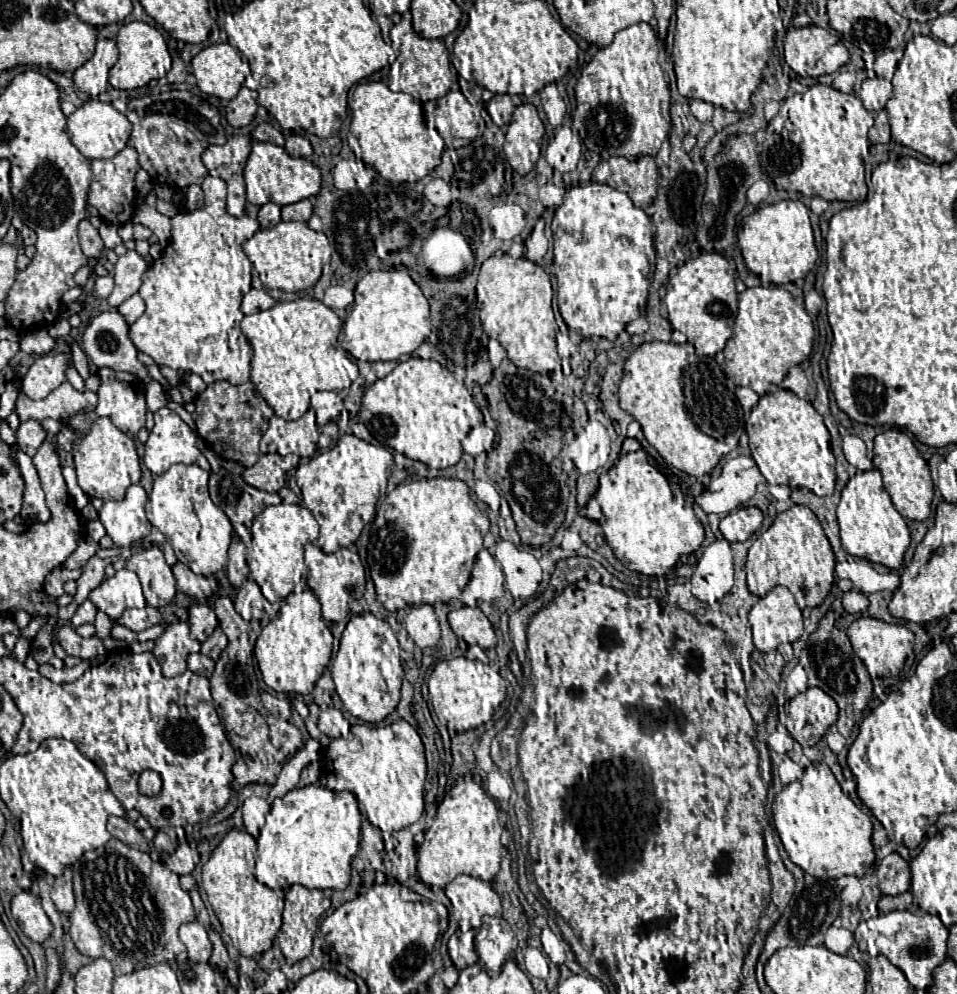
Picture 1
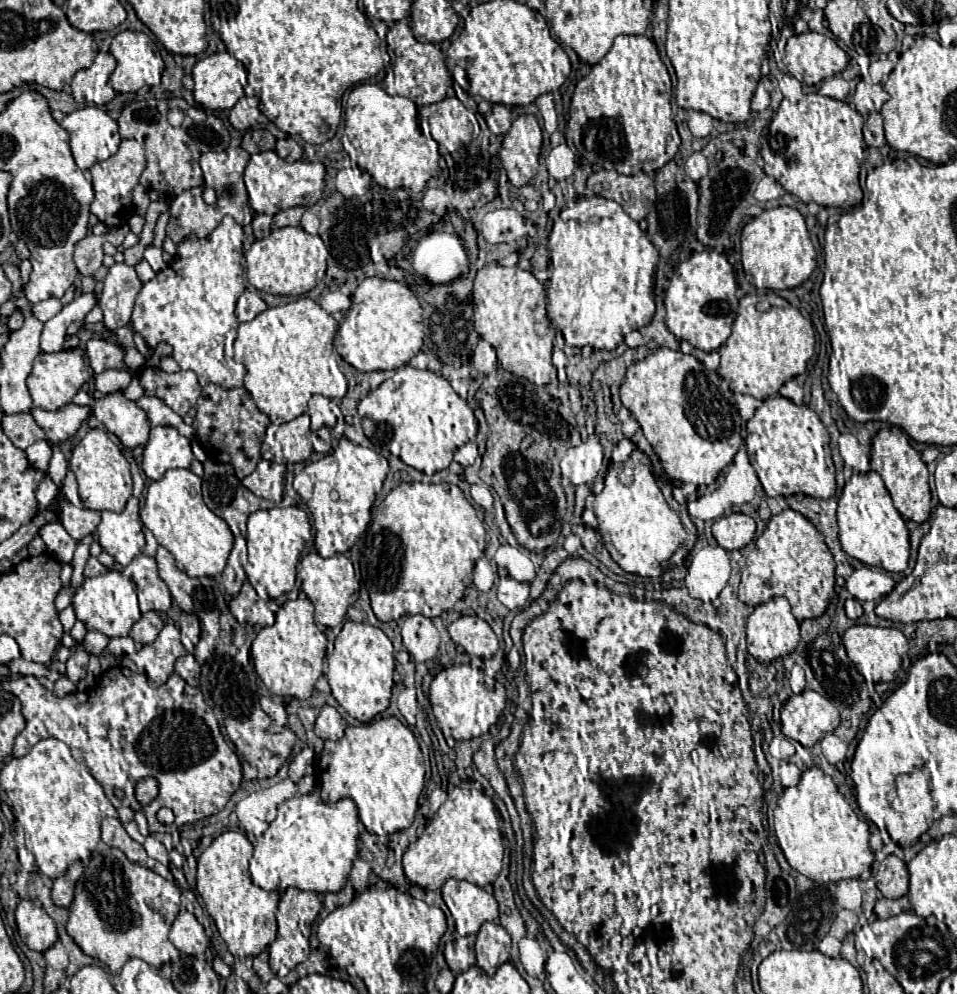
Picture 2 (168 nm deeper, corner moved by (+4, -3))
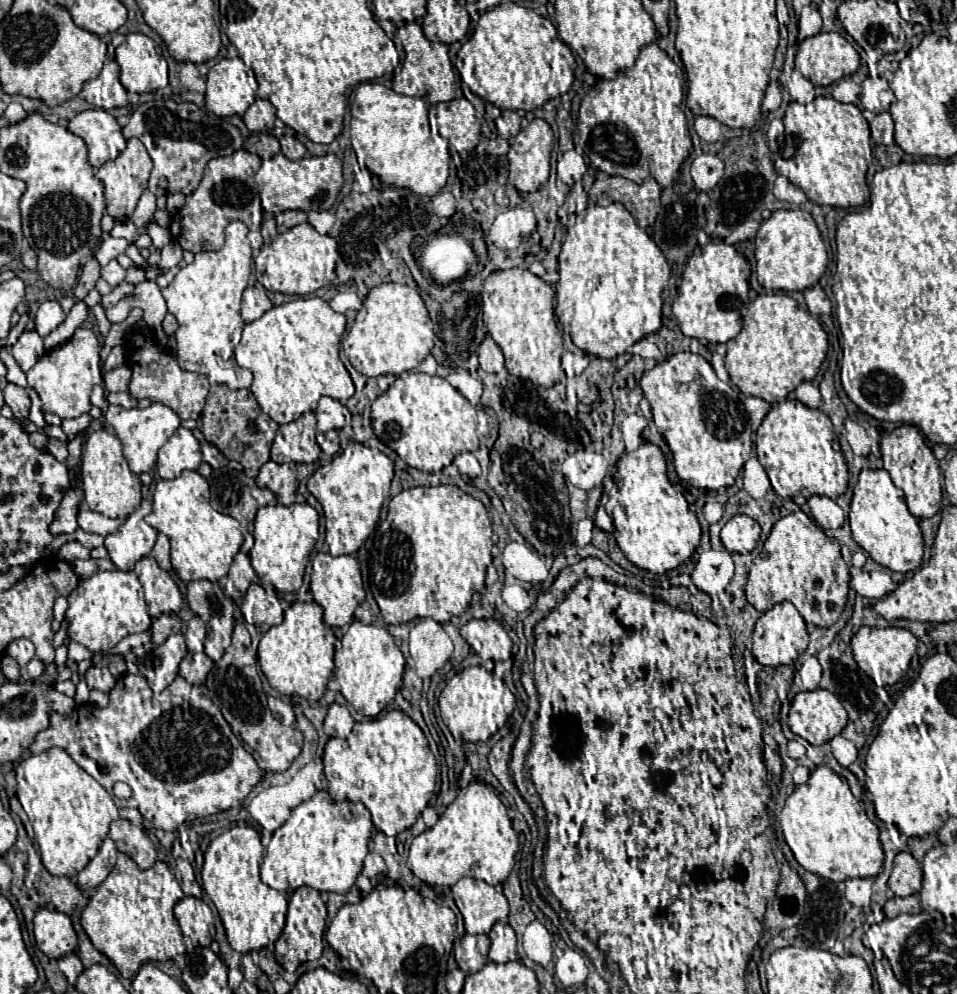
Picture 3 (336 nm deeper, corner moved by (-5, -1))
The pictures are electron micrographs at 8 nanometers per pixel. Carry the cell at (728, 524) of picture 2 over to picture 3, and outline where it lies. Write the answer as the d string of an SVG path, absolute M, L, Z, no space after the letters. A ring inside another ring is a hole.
M734 515L720 531L720 541L730 553L748 553L760 539L760 525L748 515Z

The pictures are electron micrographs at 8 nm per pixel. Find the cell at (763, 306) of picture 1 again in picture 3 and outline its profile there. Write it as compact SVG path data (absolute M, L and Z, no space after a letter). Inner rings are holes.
M758 295L748 305L742 331L726 343L730 381L744 393L780 403L800 383L816 377L828 351L828 335L806 309L788 295Z

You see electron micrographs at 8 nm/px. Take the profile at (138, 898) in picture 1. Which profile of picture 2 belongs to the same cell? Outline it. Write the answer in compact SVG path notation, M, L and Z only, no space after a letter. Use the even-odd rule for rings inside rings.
M107 847L95 851L85 865L75 887L75 899L69 907L69 921L65 927L81 951L105 963L111 973L119 973L133 957L159 969L179 955L167 937L179 909L181 889L175 883L163 879L145 865L131 863L121 849Z

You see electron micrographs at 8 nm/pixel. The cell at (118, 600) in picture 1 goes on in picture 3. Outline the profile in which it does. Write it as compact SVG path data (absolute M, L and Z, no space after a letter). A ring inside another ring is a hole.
M98 571L88 579L80 579L78 587L68 595L68 609L64 619L68 621L68 637L84 645L88 651L108 651L120 639L146 631L152 621L146 609L142 585L134 571Z

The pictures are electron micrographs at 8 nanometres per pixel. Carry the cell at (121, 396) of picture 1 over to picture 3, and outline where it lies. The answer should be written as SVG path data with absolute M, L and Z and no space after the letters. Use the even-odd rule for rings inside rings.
M152 403L146 409L124 409L124 407L110 405L104 417L114 427L118 439L122 441L124 457L126 457L126 461L130 465L130 471L136 473L136 475L152 471L152 467L156 465L156 453L158 453L158 449L180 427L178 415L170 407L166 407L164 403Z

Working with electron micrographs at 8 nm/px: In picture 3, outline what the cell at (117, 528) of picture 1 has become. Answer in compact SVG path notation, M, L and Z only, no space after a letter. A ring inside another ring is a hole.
M142 501L140 509L136 509L128 517L128 521L118 529L118 533L106 535L104 547L108 549L108 557L120 571L132 571L138 559L150 555L158 535L158 531L144 521L150 511L150 503Z

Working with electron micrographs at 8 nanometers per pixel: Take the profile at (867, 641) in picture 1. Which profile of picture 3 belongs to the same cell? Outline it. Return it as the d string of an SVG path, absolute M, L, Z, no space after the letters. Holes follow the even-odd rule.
M862 627L854 637L852 637L852 653L858 663L858 667L872 677L872 681L878 687L884 685L894 685L910 667L910 659L916 653L916 643L918 639L908 631L908 629L898 629L898 627Z

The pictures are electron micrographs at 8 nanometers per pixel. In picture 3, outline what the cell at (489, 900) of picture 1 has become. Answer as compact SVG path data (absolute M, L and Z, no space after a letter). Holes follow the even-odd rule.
M462 877L452 887L452 893L468 935L488 933L494 923L508 921L508 901L492 885L474 877Z

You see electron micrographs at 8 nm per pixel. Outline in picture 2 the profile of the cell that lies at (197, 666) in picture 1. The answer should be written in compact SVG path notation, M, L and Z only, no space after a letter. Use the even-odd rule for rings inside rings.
M191 653L183 655L175 663L175 673L179 673L189 685L199 685L199 675L201 675L201 665L195 661Z

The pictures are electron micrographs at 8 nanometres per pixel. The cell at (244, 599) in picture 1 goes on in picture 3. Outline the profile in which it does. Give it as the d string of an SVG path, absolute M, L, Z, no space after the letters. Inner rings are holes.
M252 583L246 591L240 611L244 620L252 625L280 625L284 615L279 597L270 596L258 583Z

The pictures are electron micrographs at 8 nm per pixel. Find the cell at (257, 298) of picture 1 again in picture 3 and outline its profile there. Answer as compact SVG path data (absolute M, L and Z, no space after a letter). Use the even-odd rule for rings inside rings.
M254 285L254 287L248 287L242 295L242 319L246 323L250 321L256 321L258 317L262 317L268 309L272 309L272 301L268 299L266 295L266 289L260 287L260 285Z

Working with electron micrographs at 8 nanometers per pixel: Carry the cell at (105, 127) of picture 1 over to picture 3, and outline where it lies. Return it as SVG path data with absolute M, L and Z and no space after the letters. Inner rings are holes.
M90 109L78 113L70 123L68 131L82 137L88 145L88 161L92 167L102 167L106 161L116 159L126 147L122 127L114 115L104 109Z

